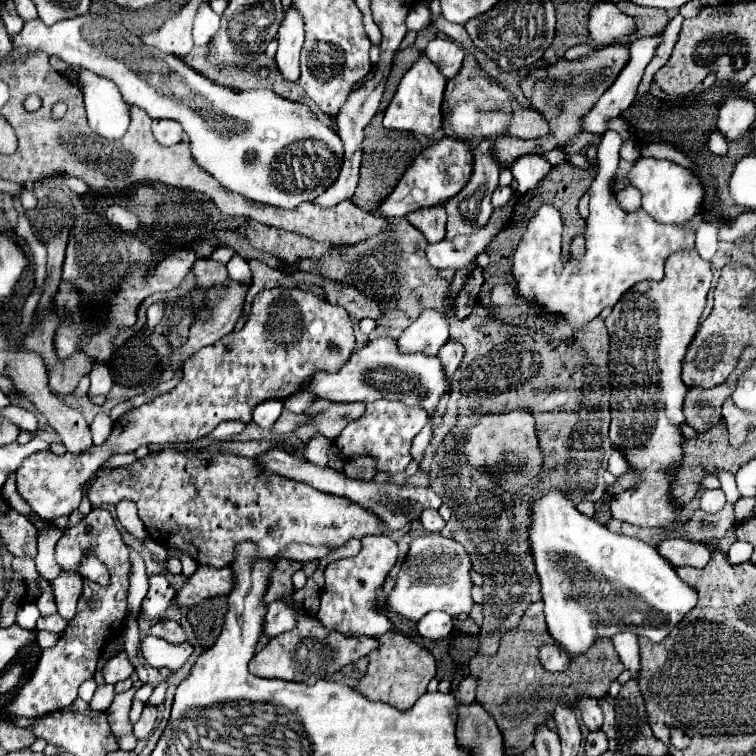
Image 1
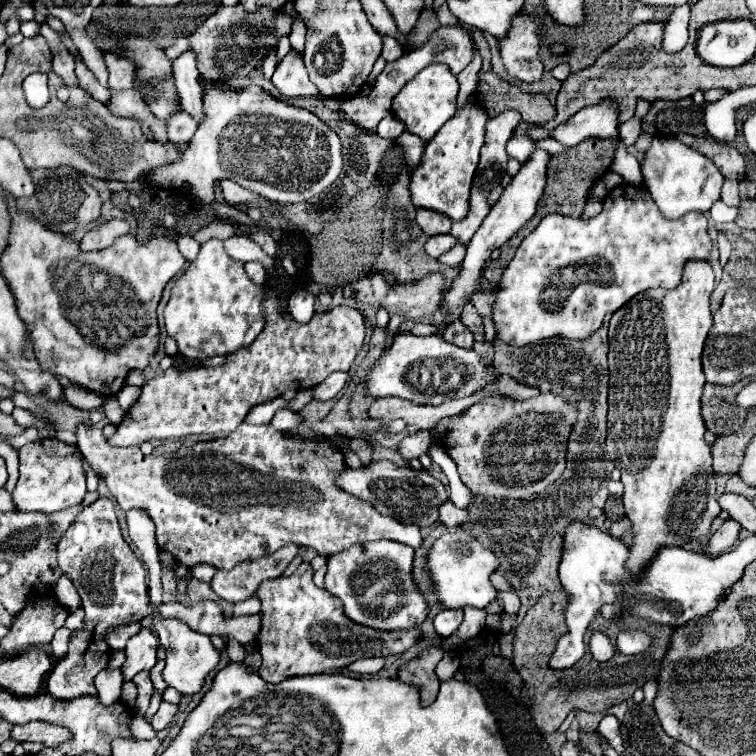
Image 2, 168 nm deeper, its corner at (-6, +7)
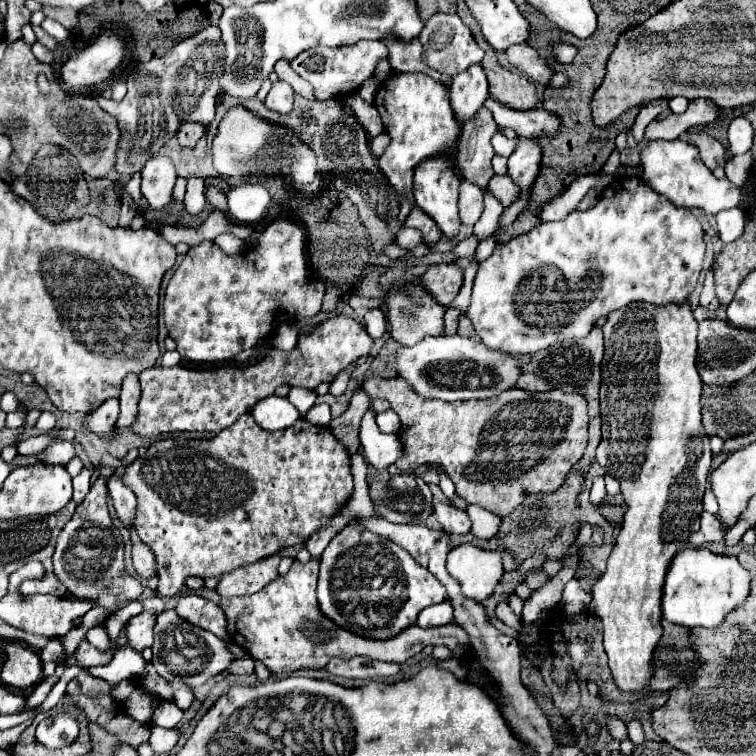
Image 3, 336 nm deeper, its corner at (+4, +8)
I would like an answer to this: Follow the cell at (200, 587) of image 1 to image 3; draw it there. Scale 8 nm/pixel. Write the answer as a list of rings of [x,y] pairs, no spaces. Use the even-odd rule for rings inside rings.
[[[274,554],[254,564],[248,564],[246,568],[238,568],[238,572],[230,572],[220,578],[216,592],[222,598],[254,594],[278,578],[278,564],[280,564],[280,554]]]

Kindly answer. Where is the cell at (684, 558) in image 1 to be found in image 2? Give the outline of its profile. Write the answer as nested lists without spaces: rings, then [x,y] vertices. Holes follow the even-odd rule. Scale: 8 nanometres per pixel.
[[[732,517],[726,519],[726,521],[722,523],[722,527],[712,535],[712,539],[704,545],[702,551],[704,551],[706,555],[712,555],[712,557],[730,551],[730,549],[734,547],[734,543],[738,541],[740,531],[742,531],[742,525],[740,525],[736,519],[732,519]]]

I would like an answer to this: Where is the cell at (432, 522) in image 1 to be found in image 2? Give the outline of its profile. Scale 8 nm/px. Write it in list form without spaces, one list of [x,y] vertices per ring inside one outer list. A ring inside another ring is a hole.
[[[446,501],[442,507],[440,507],[440,523],[446,525],[446,527],[458,527],[462,523],[468,521],[468,513],[464,509],[458,509],[452,501]]]

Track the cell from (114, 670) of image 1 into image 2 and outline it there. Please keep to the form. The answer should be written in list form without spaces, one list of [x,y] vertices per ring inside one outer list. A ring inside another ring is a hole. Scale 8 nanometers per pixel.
[[[140,627],[140,631],[132,635],[126,645],[126,661],[122,665],[124,679],[132,681],[136,673],[150,671],[156,665],[156,651],[156,633],[152,633],[150,627]]]

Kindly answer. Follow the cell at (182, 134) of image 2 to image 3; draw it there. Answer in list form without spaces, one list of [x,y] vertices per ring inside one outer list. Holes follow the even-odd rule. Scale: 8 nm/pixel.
[[[184,122],[184,124],[180,126],[176,138],[178,138],[178,142],[180,142],[182,146],[194,148],[194,146],[196,146],[196,140],[198,140],[202,134],[204,134],[204,128],[202,128],[200,124],[196,124],[196,122]]]

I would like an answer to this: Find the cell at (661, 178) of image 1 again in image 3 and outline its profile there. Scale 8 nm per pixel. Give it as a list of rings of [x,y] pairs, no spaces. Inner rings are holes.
[[[650,140],[640,150],[642,180],[650,184],[654,192],[668,198],[678,208],[700,208],[706,214],[718,214],[720,210],[740,204],[740,188],[730,180],[718,180],[700,160],[698,148],[682,140]]]

